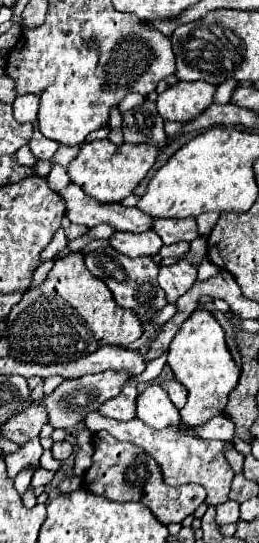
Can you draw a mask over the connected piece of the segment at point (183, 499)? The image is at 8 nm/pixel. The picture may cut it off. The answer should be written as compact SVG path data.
M105 430L99 434L93 434L93 464L83 474L83 486L95 494L103 494L109 500L117 502L143 502L147 508L153 510L159 522L171 524L171 522L183 522L185 516L193 514L195 508L205 502L205 488L199 484L183 484L183 486L167 486L161 474L159 464L143 452L143 448L121 442L107 434Z

